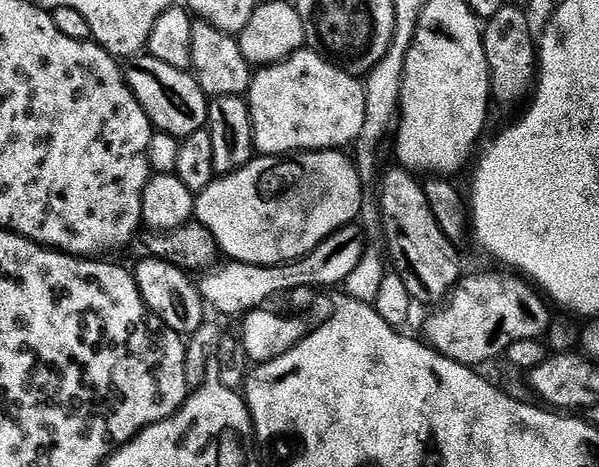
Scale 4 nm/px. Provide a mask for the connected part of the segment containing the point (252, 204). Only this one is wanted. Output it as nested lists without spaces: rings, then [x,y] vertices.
[[[341,149],[299,151],[292,155],[261,155],[246,167],[214,178],[207,189],[196,192],[195,219],[215,237],[220,254],[239,263],[275,267],[309,255],[329,235],[352,224],[361,211],[363,184],[357,164]]]

